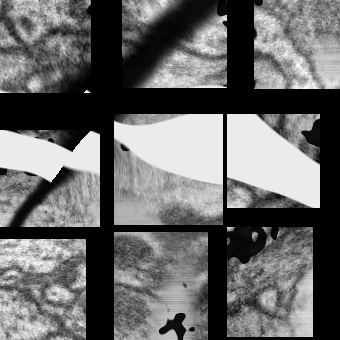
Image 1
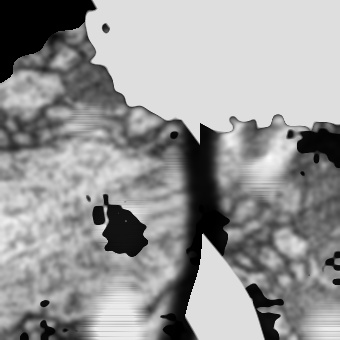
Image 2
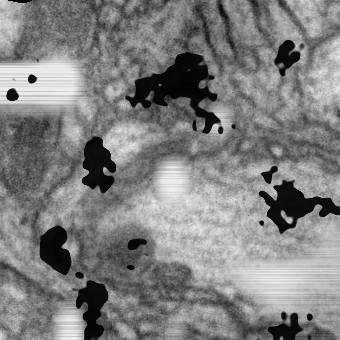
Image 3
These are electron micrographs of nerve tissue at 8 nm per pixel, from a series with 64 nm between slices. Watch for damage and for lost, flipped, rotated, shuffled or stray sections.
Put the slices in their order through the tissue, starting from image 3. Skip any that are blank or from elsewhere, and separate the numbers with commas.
3, 1, 2

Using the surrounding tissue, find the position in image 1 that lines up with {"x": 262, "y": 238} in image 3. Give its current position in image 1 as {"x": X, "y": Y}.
{"x": 60, "y": 211}

